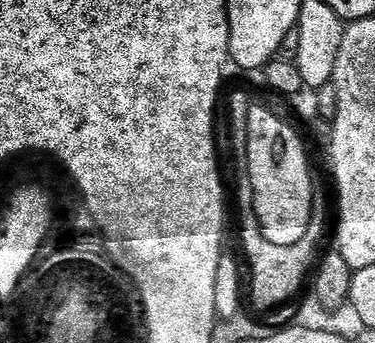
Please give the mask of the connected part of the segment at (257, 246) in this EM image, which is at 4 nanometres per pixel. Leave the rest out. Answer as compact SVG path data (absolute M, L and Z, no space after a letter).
M231 132L228 137L228 147L234 152L234 169L238 172L238 205L243 209L242 217L242 245L246 248L246 257L250 260L250 277L248 273L248 301L258 309L274 309L285 301L290 301L302 289L306 276L311 276L310 264L315 264L314 252L322 241L322 232L326 229L326 197L322 191L315 192L314 210L310 216L308 231L296 243L281 245L272 243L262 234L262 224L254 215L254 192L252 179L248 171L246 145L239 143L238 136Z

